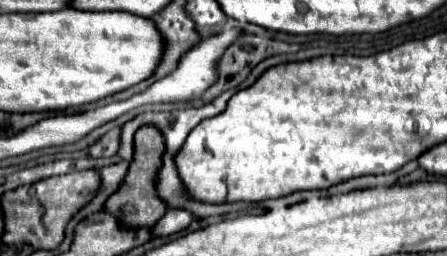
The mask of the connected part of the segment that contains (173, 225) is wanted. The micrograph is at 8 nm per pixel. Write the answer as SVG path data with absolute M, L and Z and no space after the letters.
M168 209L166 215L152 227L152 233L158 235L172 235L186 229L192 221L192 213L186 209Z

